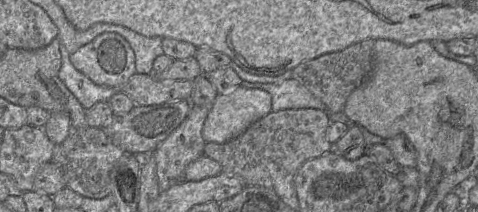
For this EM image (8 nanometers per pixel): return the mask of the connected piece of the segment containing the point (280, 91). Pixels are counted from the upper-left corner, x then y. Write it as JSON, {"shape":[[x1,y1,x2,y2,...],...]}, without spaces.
{"shape":[[295,79,278,83,258,83,243,81,239,86,262,89,272,97,272,111,285,109,315,108,325,110,324,103]]}

